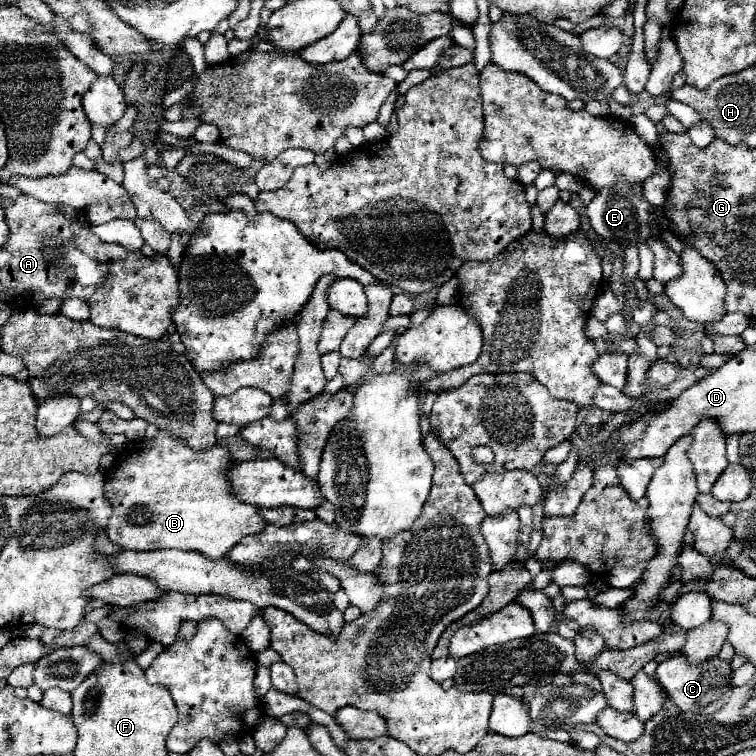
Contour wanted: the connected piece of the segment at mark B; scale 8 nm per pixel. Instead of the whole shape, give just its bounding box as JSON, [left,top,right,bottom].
[106,430,268,558]

